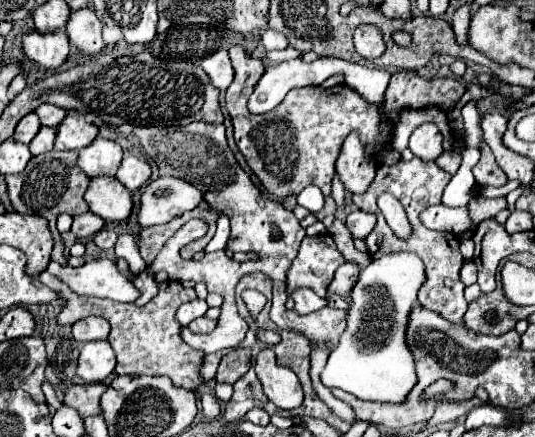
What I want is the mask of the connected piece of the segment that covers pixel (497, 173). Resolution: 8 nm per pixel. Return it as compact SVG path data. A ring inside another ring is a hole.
M481 140L481 158L479 162L473 166L473 174L475 174L475 186L477 188L485 188L485 186L503 186L507 182L507 176L503 174L503 170L497 166L489 146L485 140Z

